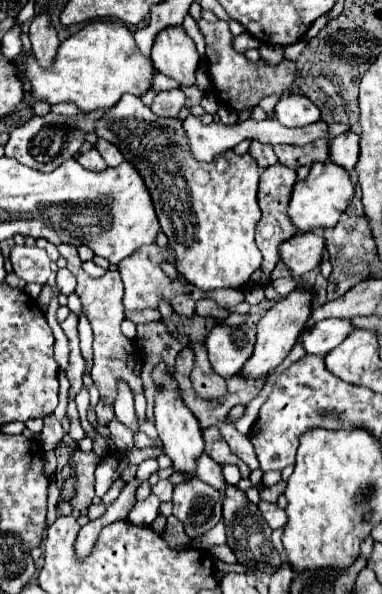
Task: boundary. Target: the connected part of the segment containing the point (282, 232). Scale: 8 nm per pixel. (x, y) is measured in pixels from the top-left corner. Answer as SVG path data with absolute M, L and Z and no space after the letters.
M273 164L269 168L263 170L261 174L261 182L259 182L259 208L263 212L259 224L257 224L257 230L255 230L255 240L257 240L257 248L261 250L263 254L263 264L261 264L261 270L265 274L265 292L267 294L275 294L273 288L269 286L269 272L275 268L277 260L279 260L279 246L289 240L291 236L297 234L297 230L293 228L293 224L289 224L289 218L287 218L287 202L289 202L289 192L293 188L297 180L297 172L289 166L283 166L283 164Z

